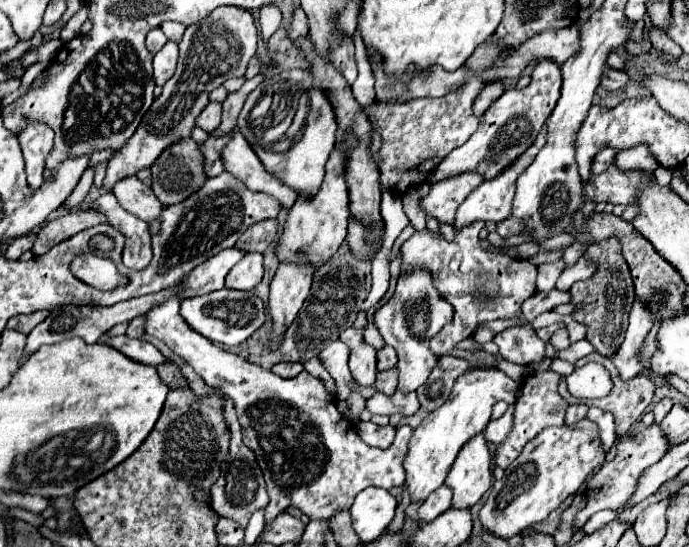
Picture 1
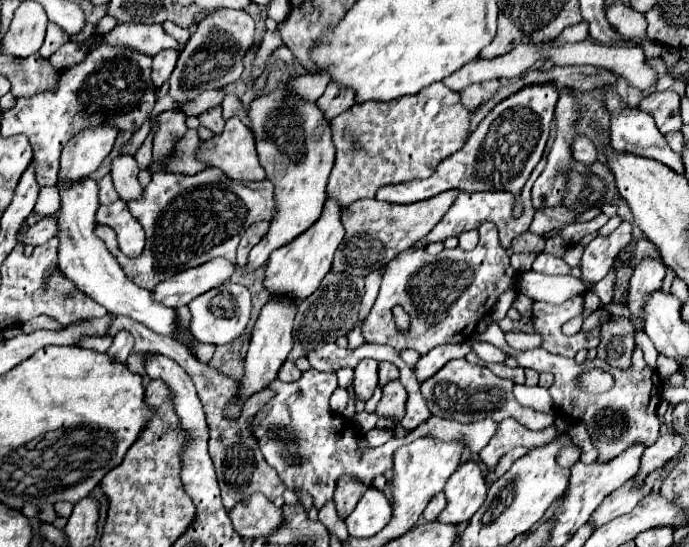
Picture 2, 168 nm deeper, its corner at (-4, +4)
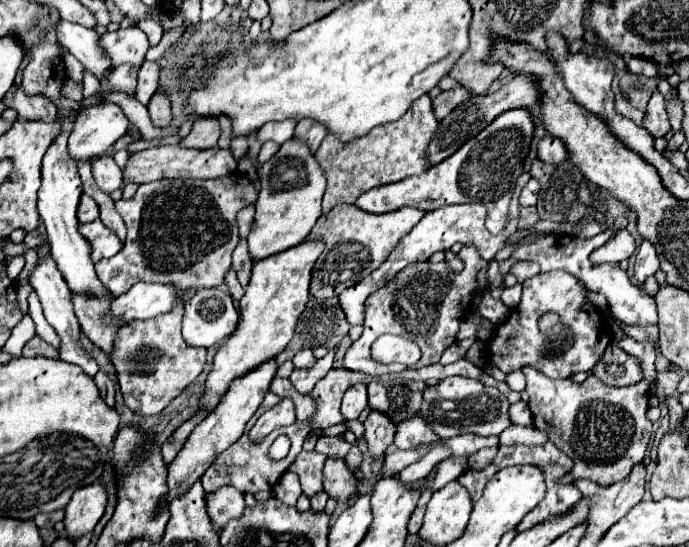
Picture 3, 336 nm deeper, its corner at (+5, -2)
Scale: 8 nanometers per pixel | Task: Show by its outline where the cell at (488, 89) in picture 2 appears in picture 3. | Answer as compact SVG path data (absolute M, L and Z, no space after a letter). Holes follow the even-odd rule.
M461 87L443 91L439 97L433 99L433 109L435 109L437 119L445 119L455 109L455 105L459 105L459 101L467 101L467 99L471 99L471 93L463 91Z

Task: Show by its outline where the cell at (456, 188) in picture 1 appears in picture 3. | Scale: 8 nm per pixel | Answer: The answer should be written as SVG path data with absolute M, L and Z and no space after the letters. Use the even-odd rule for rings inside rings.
M337 205L327 215L321 215L309 233L309 239L323 239L325 249L319 255L313 277L311 295L319 301L339 295L343 289L363 281L371 275L395 249L395 245L421 221L425 211L421 209L399 209L395 213L367 213L357 205Z

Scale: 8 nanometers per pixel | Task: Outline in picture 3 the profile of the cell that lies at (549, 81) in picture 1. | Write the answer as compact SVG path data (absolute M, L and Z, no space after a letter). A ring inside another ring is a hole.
M511 109L495 117L475 139L467 141L457 153L447 161L441 161L427 169L419 177L403 179L395 185L375 187L355 201L357 207L369 213L389 213L405 205L417 207L423 211L435 211L443 205L453 203L483 203L487 205L487 223L485 227L497 235L509 221L509 201L517 183L517 177L523 173L523 163L529 155L529 145L533 139L533 119L529 109Z

